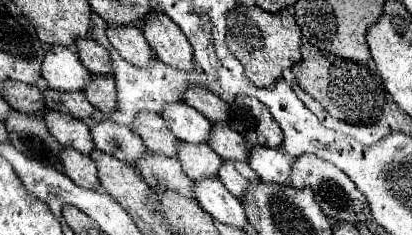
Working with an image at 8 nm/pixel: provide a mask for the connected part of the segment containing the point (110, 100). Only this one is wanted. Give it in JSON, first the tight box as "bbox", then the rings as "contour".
{"bbox":[84,75,116,113],"contour":[[[92,75],[90,77],[90,85],[86,85],[84,89],[88,101],[104,111],[110,113],[116,109],[116,85],[114,85],[114,77],[100,77],[100,75]]]}

